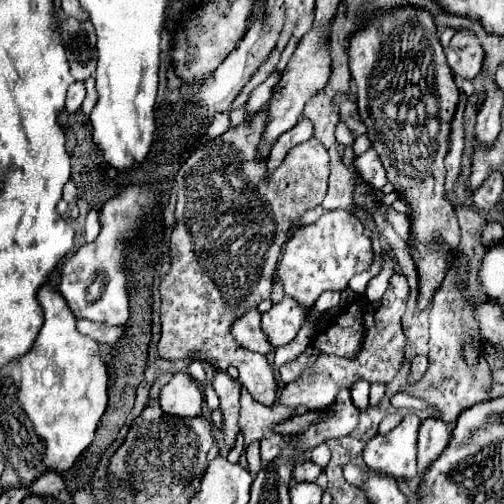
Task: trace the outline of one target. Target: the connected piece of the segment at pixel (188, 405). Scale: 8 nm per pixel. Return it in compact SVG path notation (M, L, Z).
M175 374L167 386L161 388L159 404L165 414L193 418L201 414L201 388L187 374Z

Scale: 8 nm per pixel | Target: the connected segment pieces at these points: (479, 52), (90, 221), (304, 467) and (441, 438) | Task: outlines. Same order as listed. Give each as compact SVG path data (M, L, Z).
M459 28L451 38L451 44L445 50L445 54L455 74L471 80L479 74L483 62L483 46L475 36L475 32L467 28Z
M91 210L87 217L85 223L85 241L87 243L92 243L97 238L100 232L100 223L99 223L99 215L96 210Z
M309 460L309 462L305 462L305 464L301 464L301 466L297 466L297 468L293 470L293 478L295 478L297 482L303 482L303 480L307 480L307 482L315 482L317 476L319 476L321 472L323 472L323 468Z
M427 418L427 420L421 422L419 442L417 442L417 472L419 472L419 478L423 478L425 468L431 464L431 460L435 460L435 456L439 456L439 452L443 452L449 436L451 436L449 426L441 418Z

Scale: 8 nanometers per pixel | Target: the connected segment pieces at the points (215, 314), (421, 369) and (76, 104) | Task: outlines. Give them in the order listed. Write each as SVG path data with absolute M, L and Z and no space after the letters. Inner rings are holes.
M261 108L253 116L247 116L239 126L229 128L221 136L207 140L201 148L197 148L179 168L175 176L177 184L177 224L171 234L171 268L165 276L161 276L159 292L161 292L161 340L157 344L159 356L167 360L205 360L215 370L225 370L227 366L235 366L239 370L239 382L249 394L261 402L263 406L275 406L279 398L279 386L273 376L273 370L263 354L249 352L241 348L229 334L231 322L241 316L247 308L257 306L261 300L271 298L273 276L277 258L287 240L289 230L297 224L297 220L317 204L321 204L327 192L327 176L329 176L329 154L315 140L307 140L303 144L293 146L285 160L269 174L267 160L259 158L259 146L263 140L263 132L267 126L269 110Z
M415 356L411 361L411 378L419 380L425 374L427 366L429 366L429 360L425 362L425 356Z
M75 82L67 90L67 100L65 100L65 110L67 112L77 112L81 108L81 102L85 98L85 86L81 82Z

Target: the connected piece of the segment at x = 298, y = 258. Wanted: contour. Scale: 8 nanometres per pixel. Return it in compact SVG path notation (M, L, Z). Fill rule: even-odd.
M329 210L317 222L299 226L287 240L283 258L279 262L279 278L287 296L307 310L325 290L345 290L355 274L371 270L375 252L371 240L355 214L347 210Z

